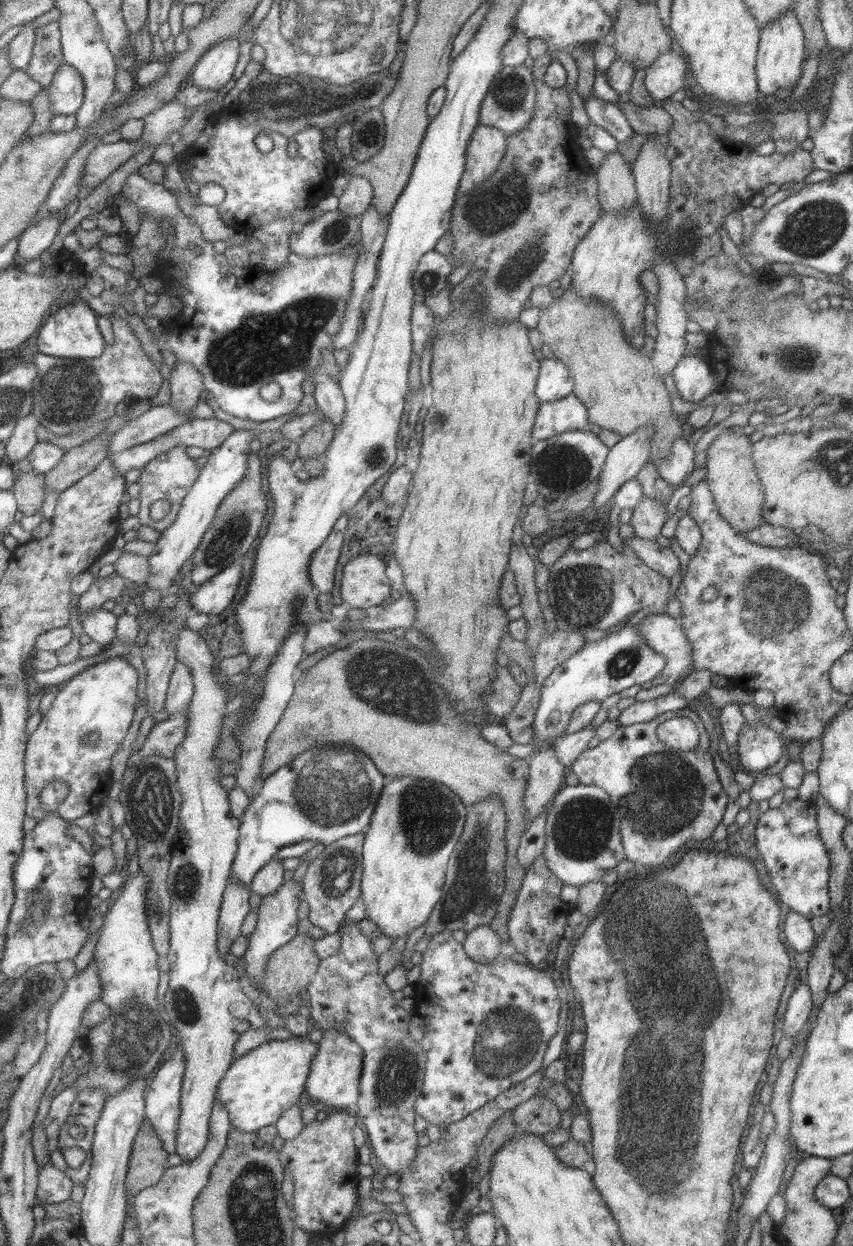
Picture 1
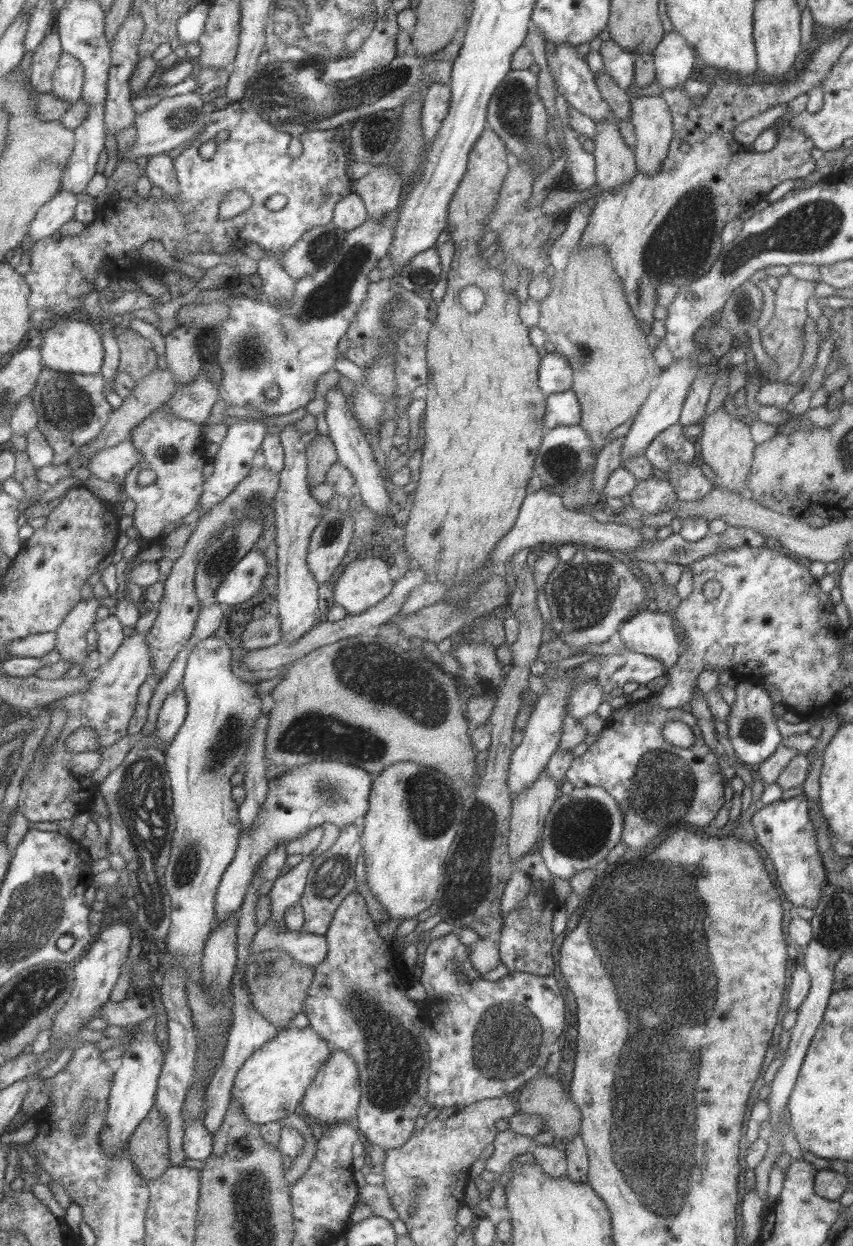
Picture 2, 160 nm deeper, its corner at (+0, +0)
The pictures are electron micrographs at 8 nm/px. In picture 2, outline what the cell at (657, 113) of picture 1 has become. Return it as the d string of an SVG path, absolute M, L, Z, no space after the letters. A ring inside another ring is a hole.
M603 68L594 74L594 83L599 91L600 97L608 104L610 111L618 121L630 122L629 97L626 91L620 89Z

